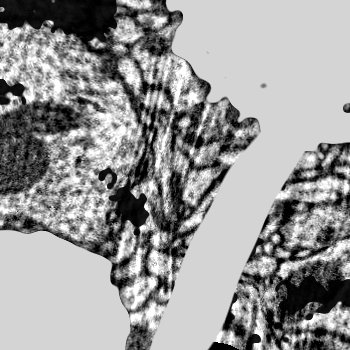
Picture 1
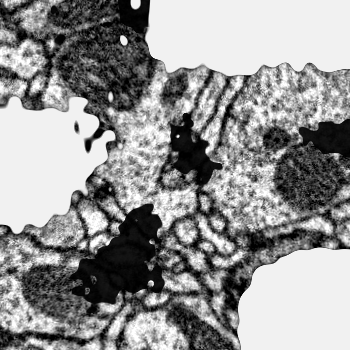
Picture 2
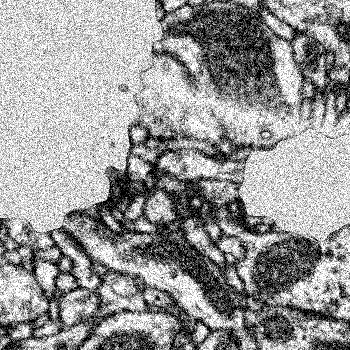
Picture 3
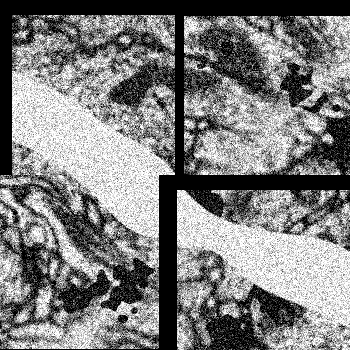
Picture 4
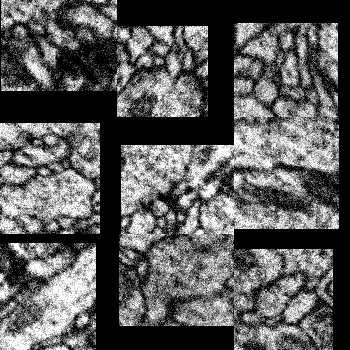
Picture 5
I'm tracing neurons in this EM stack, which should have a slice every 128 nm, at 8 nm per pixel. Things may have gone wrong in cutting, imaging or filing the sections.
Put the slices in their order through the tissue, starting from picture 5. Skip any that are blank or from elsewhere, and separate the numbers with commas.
5, 4, 3, 1, 2

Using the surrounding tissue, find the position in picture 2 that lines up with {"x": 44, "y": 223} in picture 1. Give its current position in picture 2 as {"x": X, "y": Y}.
{"x": 280, "y": 237}

